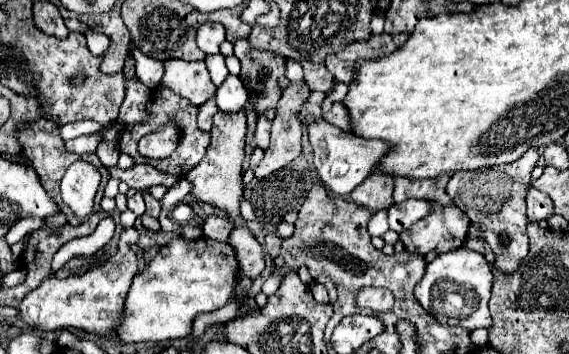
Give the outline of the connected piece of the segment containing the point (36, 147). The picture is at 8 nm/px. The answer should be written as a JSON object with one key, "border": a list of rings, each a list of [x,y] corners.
{"border":[[[40,117],[40,121],[34,121],[34,123],[22,123],[22,125],[18,127],[18,143],[20,143],[20,147],[22,147],[22,153],[32,161],[32,167],[34,167],[34,171],[38,173],[42,187],[44,187],[46,193],[58,203],[58,206],[66,215],[70,225],[80,225],[80,219],[72,213],[71,209],[62,201],[62,197],[60,197],[60,179],[64,177],[66,169],[68,169],[74,161],[78,161],[78,159],[81,159],[84,155],[77,155],[66,151],[64,141],[62,141],[62,137],[58,135],[58,125],[52,123],[52,121],[48,121],[48,119],[44,119],[44,117]]]}

